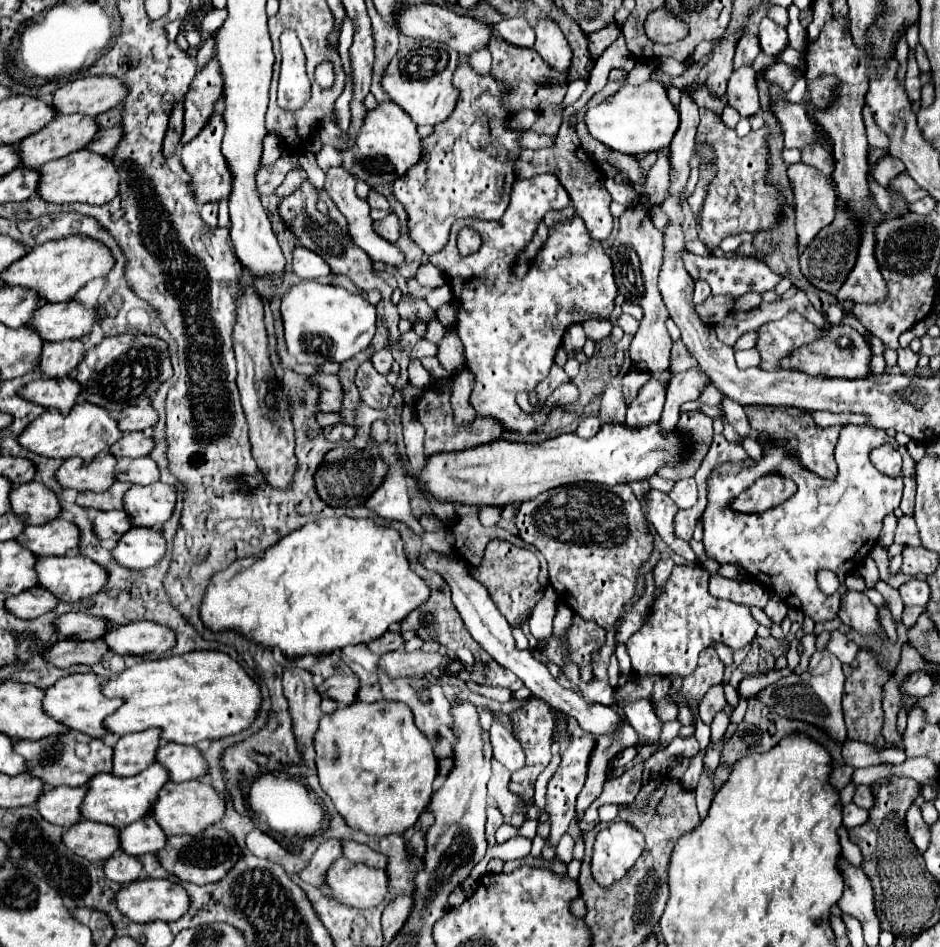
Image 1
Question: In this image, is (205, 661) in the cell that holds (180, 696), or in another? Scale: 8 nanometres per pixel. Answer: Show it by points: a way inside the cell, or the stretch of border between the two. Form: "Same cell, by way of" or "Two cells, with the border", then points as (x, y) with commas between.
Same cell, by way of (197, 680)

